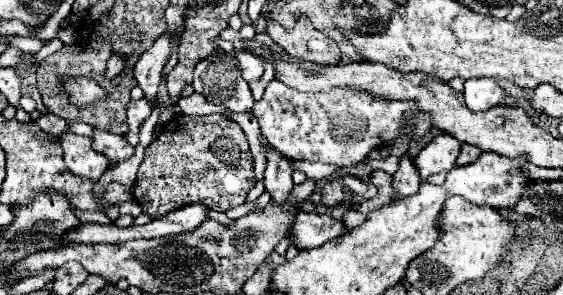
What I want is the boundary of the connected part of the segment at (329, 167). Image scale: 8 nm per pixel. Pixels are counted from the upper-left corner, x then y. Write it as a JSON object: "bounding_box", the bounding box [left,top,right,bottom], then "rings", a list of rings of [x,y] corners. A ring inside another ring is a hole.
{"bounding_box":[292,162,338,180],"rings":[[[292,162],[294,170],[302,170],[308,178],[312,180],[326,180],[328,176],[332,176],[338,168],[334,168],[334,164],[314,164],[314,162]]]}

